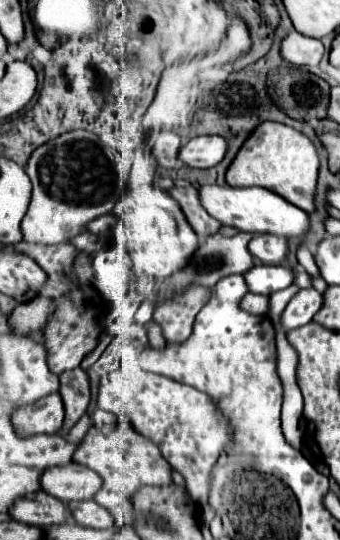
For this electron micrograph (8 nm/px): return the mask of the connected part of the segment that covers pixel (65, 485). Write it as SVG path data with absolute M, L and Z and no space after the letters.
M69 463L63 467L51 467L41 477L43 491L69 503L93 499L103 485L101 477L79 463Z

